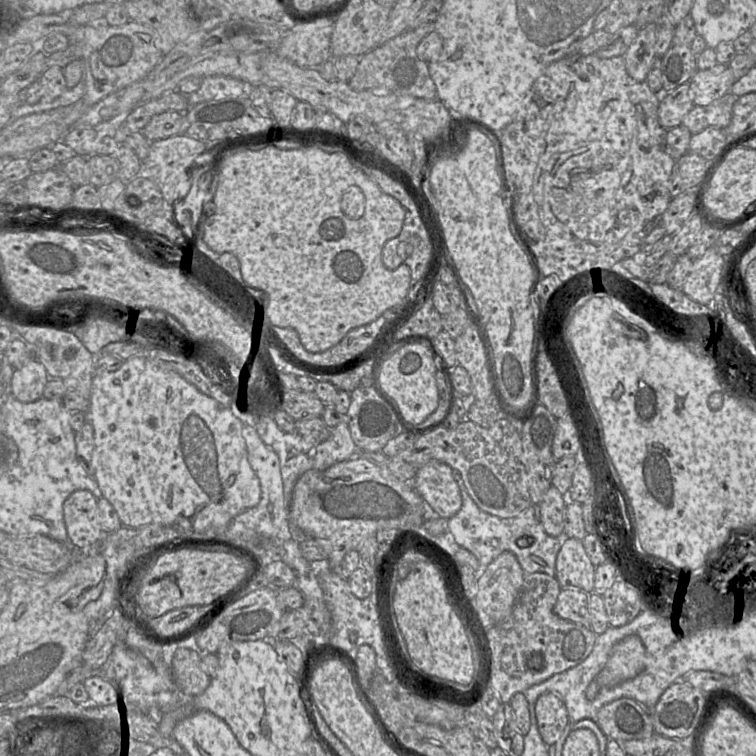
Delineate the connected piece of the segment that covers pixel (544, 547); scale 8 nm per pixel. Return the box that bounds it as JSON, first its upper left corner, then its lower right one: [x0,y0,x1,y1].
[447,479,569,576]

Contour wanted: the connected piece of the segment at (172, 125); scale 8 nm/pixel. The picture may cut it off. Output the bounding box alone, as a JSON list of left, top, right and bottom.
[141,111,189,142]

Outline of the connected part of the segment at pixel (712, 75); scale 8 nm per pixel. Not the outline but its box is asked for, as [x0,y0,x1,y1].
[689,64,736,107]

